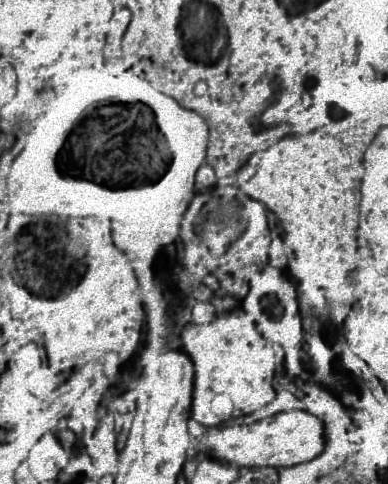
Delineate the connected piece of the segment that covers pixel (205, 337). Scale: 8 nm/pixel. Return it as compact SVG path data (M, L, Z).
M239 309L217 315L209 325L187 325L181 331L181 347L195 365L193 419L201 425L215 427L225 423L225 419L217 415L217 408L224 408L225 400L233 401L231 417L249 415L273 401L273 349L259 337L255 325L251 325Z

